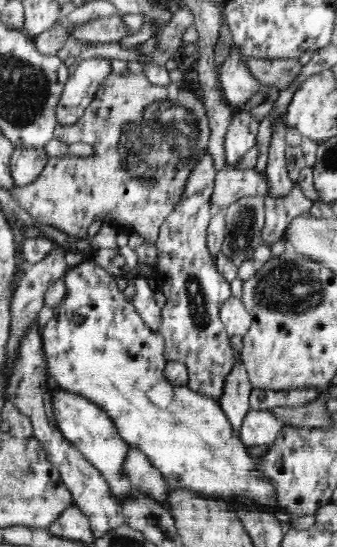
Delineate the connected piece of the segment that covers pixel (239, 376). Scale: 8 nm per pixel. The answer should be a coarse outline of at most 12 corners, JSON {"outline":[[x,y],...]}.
{"outline":[[244,363],[226,376],[220,405],[241,438],[252,386]]}

